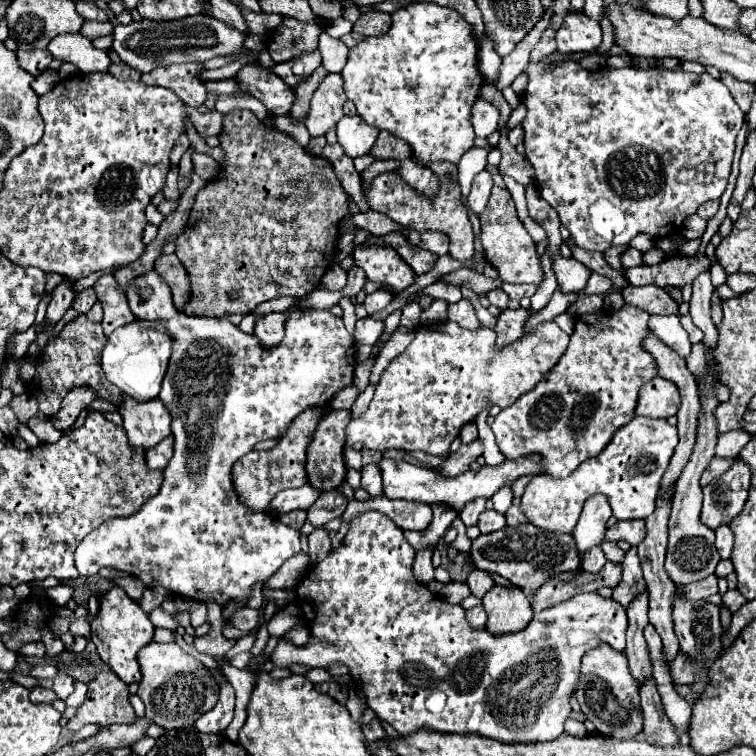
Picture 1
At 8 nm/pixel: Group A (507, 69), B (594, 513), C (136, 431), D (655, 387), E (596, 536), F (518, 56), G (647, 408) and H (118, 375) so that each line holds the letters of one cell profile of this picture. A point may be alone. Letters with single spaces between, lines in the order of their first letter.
A F
B E
C
D G
H

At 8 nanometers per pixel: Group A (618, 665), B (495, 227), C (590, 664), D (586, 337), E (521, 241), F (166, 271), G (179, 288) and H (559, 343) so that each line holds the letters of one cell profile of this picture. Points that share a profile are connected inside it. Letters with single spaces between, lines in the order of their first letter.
A C
B E
D
F G
H

